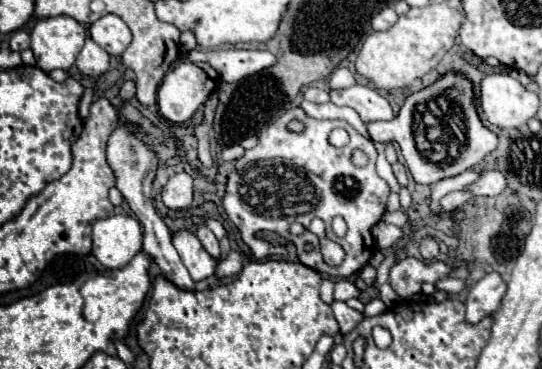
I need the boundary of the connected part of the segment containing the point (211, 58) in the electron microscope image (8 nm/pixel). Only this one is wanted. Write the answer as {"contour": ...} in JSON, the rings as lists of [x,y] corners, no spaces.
{"contour":[[[220,49],[220,51],[188,51],[188,61],[206,61],[210,63],[222,81],[234,83],[244,77],[250,77],[266,67],[276,63],[276,57],[266,49]]]}

